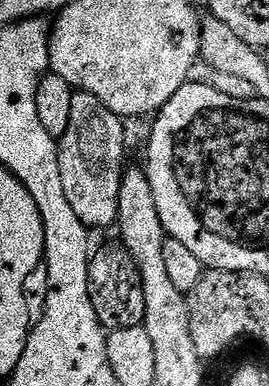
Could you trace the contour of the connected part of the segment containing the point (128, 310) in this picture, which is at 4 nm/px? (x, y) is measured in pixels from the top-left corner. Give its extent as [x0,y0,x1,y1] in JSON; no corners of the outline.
[87,242,145,332]

